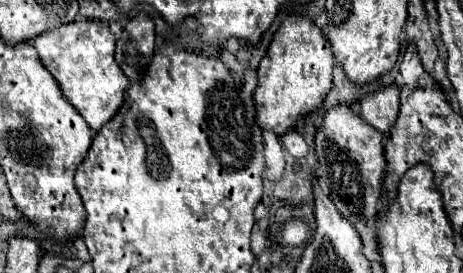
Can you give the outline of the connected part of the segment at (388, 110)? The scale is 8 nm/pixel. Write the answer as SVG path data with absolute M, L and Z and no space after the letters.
M395 86L389 90L387 88L379 90L361 102L363 120L387 136L397 120L397 112L399 112L399 90Z

